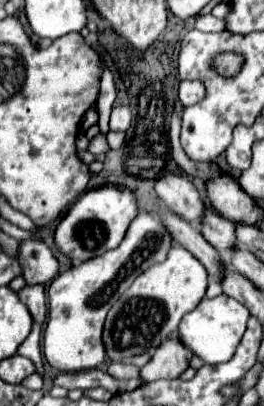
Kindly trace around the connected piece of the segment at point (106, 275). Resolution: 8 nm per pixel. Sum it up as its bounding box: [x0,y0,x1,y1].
[42,211,172,373]

